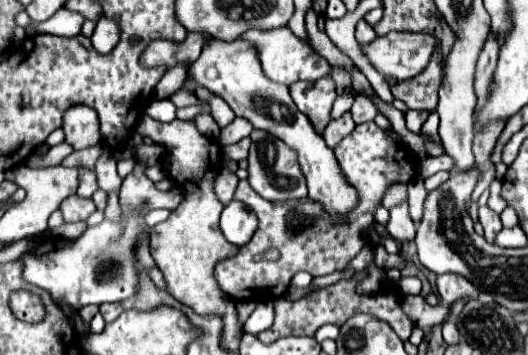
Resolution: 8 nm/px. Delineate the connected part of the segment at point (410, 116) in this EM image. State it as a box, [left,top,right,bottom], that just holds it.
[405,111,429,133]

